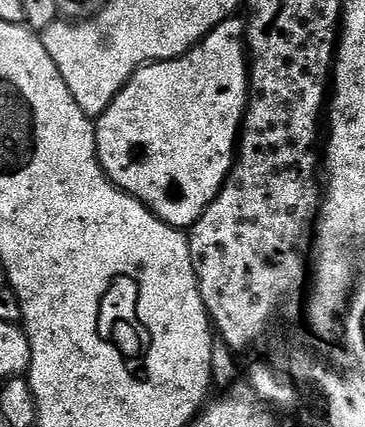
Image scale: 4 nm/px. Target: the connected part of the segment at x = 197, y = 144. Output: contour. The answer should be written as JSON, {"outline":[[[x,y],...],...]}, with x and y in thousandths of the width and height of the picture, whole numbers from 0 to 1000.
{"outline":[[[636,42],[605,52],[559,94],[545,96],[532,112],[521,112],[504,131],[479,141],[438,141],[419,150],[403,150],[359,178],[351,197],[307,230],[299,251],[258,283],[260,330],[266,333],[266,361],[271,384],[288,398],[288,407],[323,436],[334,450],[351,450],[364,464],[375,464],[422,506],[452,518],[463,529],[493,539],[518,539],[562,501],[573,473],[595,464],[616,417],[644,386],[644,361],[655,333],[655,311],[666,307],[666,272],[677,265],[677,230],[688,220],[688,180],[682,176],[682,133],[671,101],[671,56],[663,44]]]}

